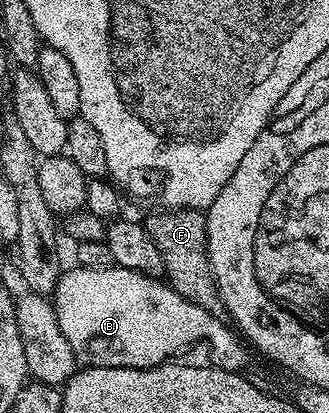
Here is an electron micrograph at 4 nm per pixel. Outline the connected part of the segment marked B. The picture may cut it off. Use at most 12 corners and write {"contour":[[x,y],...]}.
{"contour":[[64,270],[57,325],[83,367],[191,355],[244,370],[244,340],[163,279]]}

